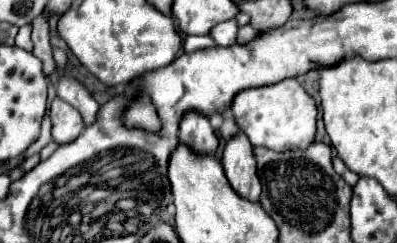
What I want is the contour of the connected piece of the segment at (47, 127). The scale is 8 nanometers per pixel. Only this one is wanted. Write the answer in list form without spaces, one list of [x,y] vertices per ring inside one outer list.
[[[45,116],[43,118],[43,124],[41,124],[41,134],[39,134],[39,138],[29,146],[29,150],[25,152],[25,156],[29,158],[31,154],[37,154],[45,144],[49,144],[51,142],[51,122],[49,122],[49,116]]]

